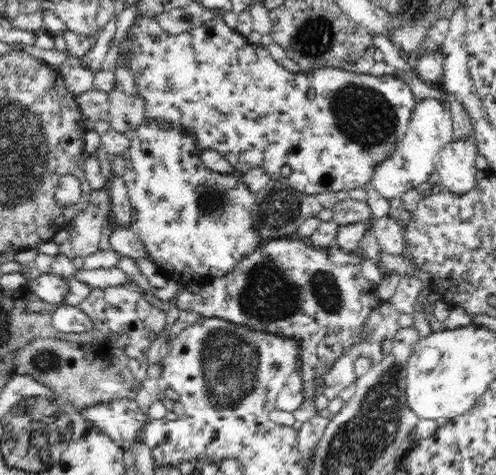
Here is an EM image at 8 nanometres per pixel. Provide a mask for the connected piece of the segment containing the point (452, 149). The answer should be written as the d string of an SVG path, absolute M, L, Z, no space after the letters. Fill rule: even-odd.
M458 139L447 144L436 156L437 181L454 194L466 194L476 186L476 156L474 142Z

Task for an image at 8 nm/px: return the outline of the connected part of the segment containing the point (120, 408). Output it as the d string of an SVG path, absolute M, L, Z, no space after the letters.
M130 399L96 404L82 409L81 412L124 451L140 441L144 425L149 420L138 403Z

